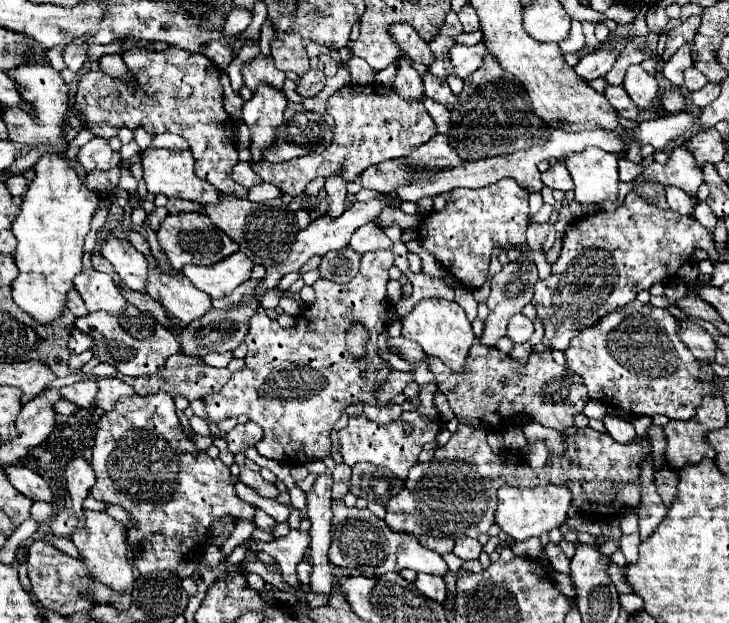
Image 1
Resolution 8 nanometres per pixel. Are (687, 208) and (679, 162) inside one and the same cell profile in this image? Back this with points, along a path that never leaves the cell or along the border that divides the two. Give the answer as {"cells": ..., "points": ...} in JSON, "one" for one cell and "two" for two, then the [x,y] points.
{"cells":"two","points":[[663,185],[681,188],[696,203]]}

